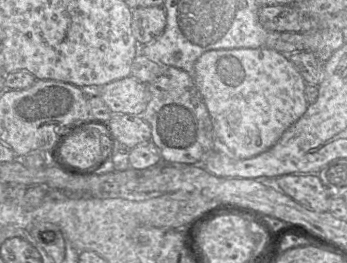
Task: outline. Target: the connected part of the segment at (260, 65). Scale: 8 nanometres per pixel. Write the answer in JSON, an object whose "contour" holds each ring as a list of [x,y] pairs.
{"contour":[[[267,47],[207,51],[195,63],[193,80],[211,117],[213,131],[217,140],[217,148],[230,152],[237,159],[249,159],[272,148],[284,132],[305,114],[309,105],[305,97],[306,82],[296,67],[290,62],[288,55]]]}

